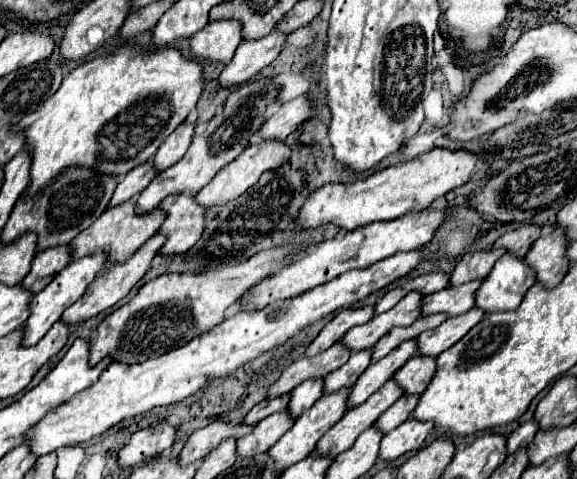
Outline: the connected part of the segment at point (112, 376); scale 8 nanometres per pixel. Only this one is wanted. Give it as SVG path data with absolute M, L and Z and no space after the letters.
M418 250L394 254L392 258L384 258L374 266L346 272L296 298L272 302L262 310L236 312L226 320L222 320L218 326L214 326L210 332L196 336L192 342L168 354L162 354L160 358L150 358L148 362L134 364L134 366L112 362L108 368L102 370L100 380L96 384L72 396L70 400L62 402L58 408L50 410L38 424L34 424L22 434L22 440L28 444L34 456L44 456L62 446L84 444L90 438L100 436L114 424L126 418L144 414L156 406L168 406L168 404L180 402L192 396L194 392L198 392L200 388L204 388L208 382L208 376L220 378L220 376L232 374L236 368L256 358L258 354L268 352L278 344L284 344L304 326L314 324L316 320L324 318L326 314L338 308L348 308L350 304L364 300L368 294L408 274L412 268L416 268L420 260L422 258Z

